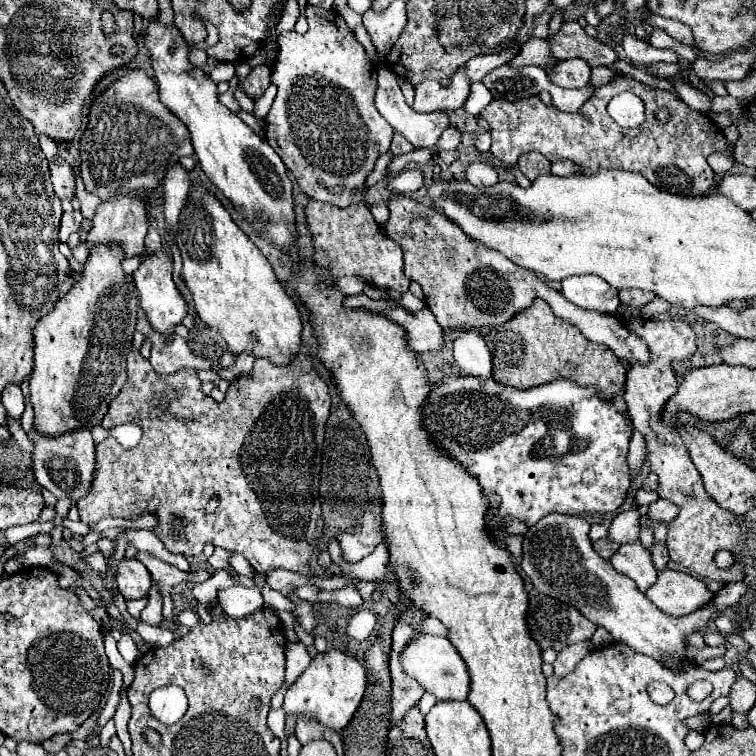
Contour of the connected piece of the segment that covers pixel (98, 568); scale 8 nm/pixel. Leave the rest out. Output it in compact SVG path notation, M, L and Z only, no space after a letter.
M94 552L92 556L88 556L88 558L86 558L86 564L88 564L94 572L98 572L102 578L106 578L108 566L106 566L106 560L104 560L102 552Z

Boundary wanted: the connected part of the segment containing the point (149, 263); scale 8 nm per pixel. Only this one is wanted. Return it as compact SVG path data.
M164 250L148 254L142 260L140 268L132 274L132 278L134 278L134 284L136 284L138 294L140 294L140 306L144 308L146 318L152 324L152 328L164 336L172 336L174 326L178 322L182 322L182 318L188 314L188 306L186 306L182 294L178 292L178 288L174 286L174 280L172 280L172 256Z

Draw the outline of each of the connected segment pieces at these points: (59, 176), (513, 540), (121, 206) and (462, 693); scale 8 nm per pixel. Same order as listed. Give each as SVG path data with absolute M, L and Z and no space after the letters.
M56 156L48 160L48 166L50 166L50 180L54 184L56 196L72 200L74 198L74 172L70 164L64 158Z
M508 534L506 538L504 538L504 542L506 542L506 546L508 546L508 550L512 552L512 556L520 556L522 554L522 536L520 534Z
M142 190L126 194L124 198L112 198L112 202L102 202L98 206L92 222L94 222L94 226L86 236L88 250L92 250L94 246L100 246L100 244L110 246L116 242L124 250L124 258L132 258L132 256L144 252L144 236L148 230L148 216L144 210L144 192Z
M418 634L400 652L400 664L404 672L424 688L424 692L434 694L438 700L466 700L468 690L470 690L466 664L456 652L456 648L448 642L448 638L432 636L432 634Z

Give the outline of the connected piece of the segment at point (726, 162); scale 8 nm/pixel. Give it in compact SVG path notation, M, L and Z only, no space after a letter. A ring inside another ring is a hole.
M712 154L712 156L708 158L708 164L712 166L712 170L714 170L714 174L716 174L716 176L726 174L726 172L734 166L732 158L730 158L730 156L726 156L726 154Z

